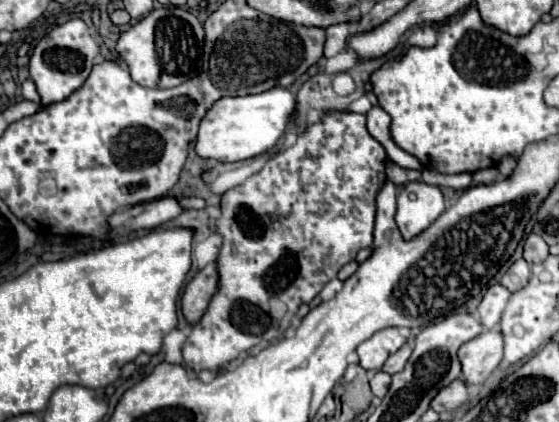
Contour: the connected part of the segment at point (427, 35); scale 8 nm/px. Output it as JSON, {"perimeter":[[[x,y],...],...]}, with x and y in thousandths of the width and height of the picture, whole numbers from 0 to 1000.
{"perimeter":[[[760,57],[760,62],[746,62],[746,66],[732,81],[728,104],[732,104],[732,109],[767,114],[767,109],[778,104],[778,95],[782,95],[782,76],[778,76],[778,66],[767,62],[767,57]]]}

